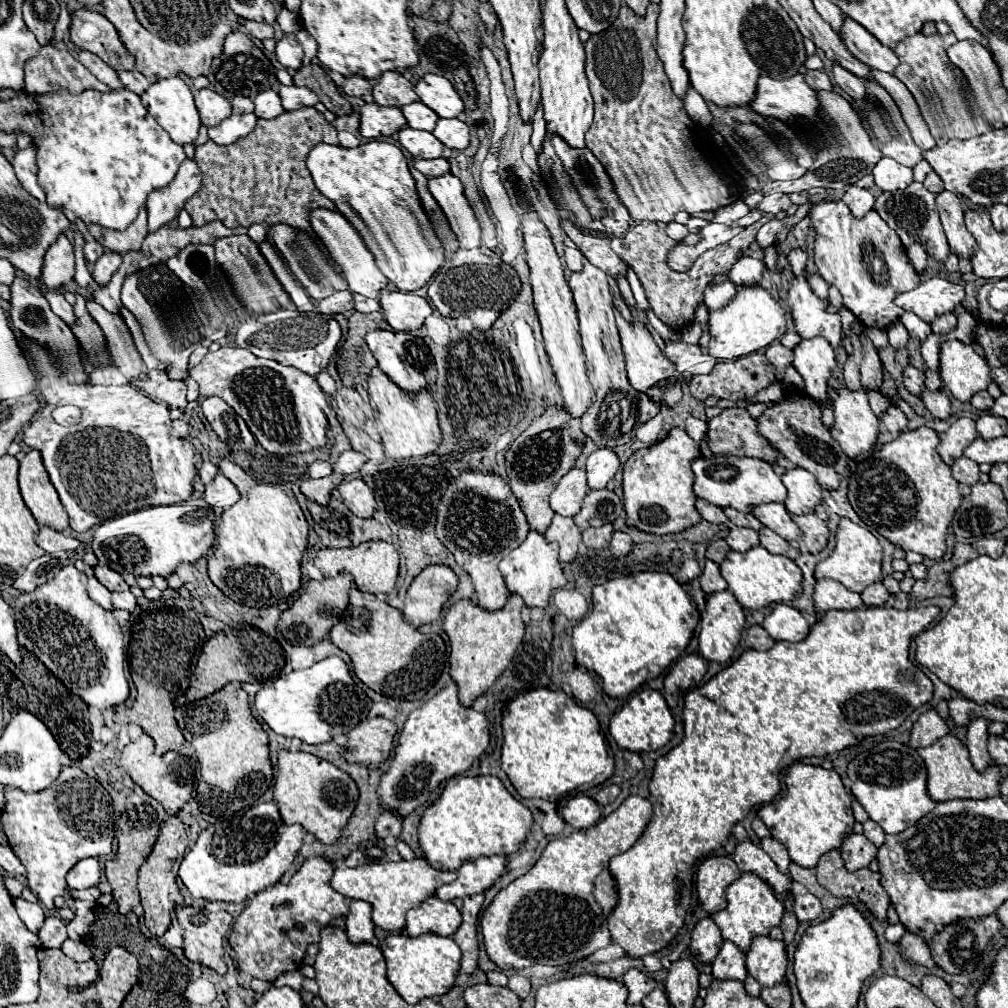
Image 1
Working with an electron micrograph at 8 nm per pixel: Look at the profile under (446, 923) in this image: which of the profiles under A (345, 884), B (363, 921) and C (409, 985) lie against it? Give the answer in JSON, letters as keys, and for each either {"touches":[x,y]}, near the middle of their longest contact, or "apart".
{"A":{"touches":[415,907]},"B":"apart","C":{"touches":[425,933]}}

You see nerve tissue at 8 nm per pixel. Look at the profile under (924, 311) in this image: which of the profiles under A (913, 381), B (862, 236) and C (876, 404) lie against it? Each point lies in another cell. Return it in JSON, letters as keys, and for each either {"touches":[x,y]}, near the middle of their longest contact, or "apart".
{"A":"apart","B":{"touches":[902,292]},"C":"apart"}

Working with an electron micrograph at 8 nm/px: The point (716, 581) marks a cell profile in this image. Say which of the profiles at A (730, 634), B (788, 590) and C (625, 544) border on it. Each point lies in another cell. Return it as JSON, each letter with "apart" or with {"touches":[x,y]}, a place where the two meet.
{"A":{"touches":[717,591]},"B":{"touches":[723,577]},"C":"apart"}

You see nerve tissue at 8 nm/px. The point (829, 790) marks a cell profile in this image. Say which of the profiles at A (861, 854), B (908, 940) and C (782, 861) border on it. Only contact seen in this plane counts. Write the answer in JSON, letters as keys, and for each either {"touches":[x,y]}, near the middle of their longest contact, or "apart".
{"A":{"touches":[845,839]},"B":"apart","C":{"touches":[783,844]}}

